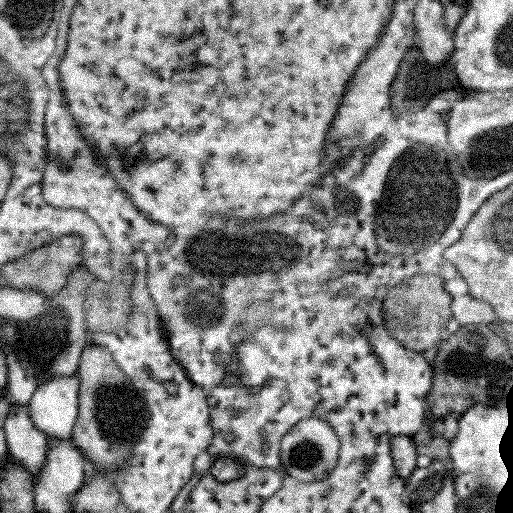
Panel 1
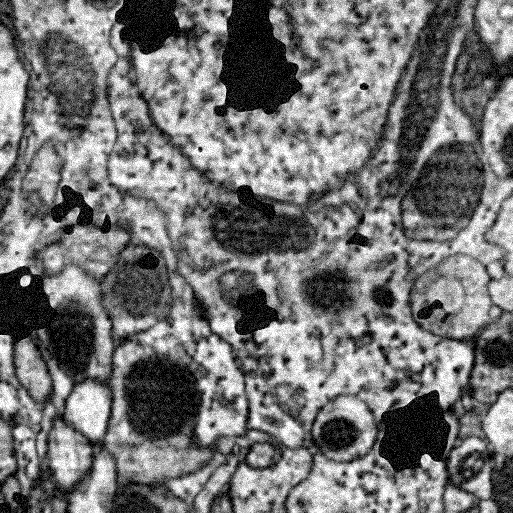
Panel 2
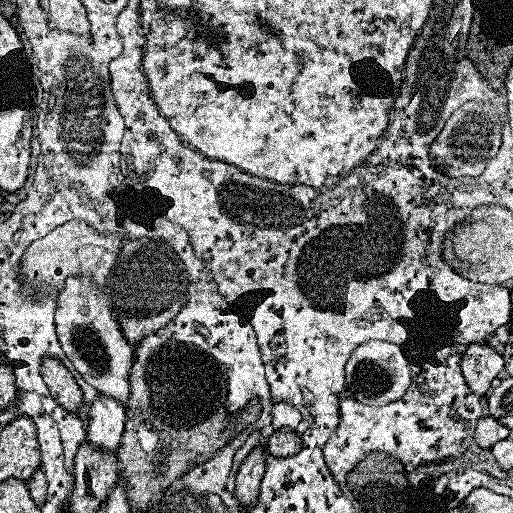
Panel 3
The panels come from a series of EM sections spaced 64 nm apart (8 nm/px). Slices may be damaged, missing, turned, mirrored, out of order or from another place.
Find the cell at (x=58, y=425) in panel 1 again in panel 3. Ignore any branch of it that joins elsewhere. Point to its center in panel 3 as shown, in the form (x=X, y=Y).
(x=107, y=420)

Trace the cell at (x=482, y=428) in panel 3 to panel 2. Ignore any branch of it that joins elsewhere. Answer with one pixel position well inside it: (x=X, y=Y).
(x=455, y=499)

